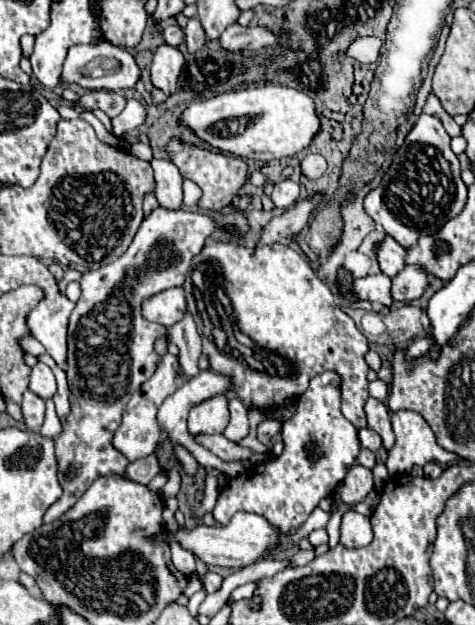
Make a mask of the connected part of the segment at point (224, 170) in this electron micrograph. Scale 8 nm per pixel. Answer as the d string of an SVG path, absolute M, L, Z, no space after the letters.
M178 136L170 138L170 142L166 144L166 150L170 154L170 160L180 168L180 174L202 188L202 198L198 200L200 210L218 210L218 208L230 204L232 198L236 196L236 192L248 180L248 164L238 156L224 154L224 152L212 152L212 150L206 150L196 144L188 144L188 142L180 140Z

